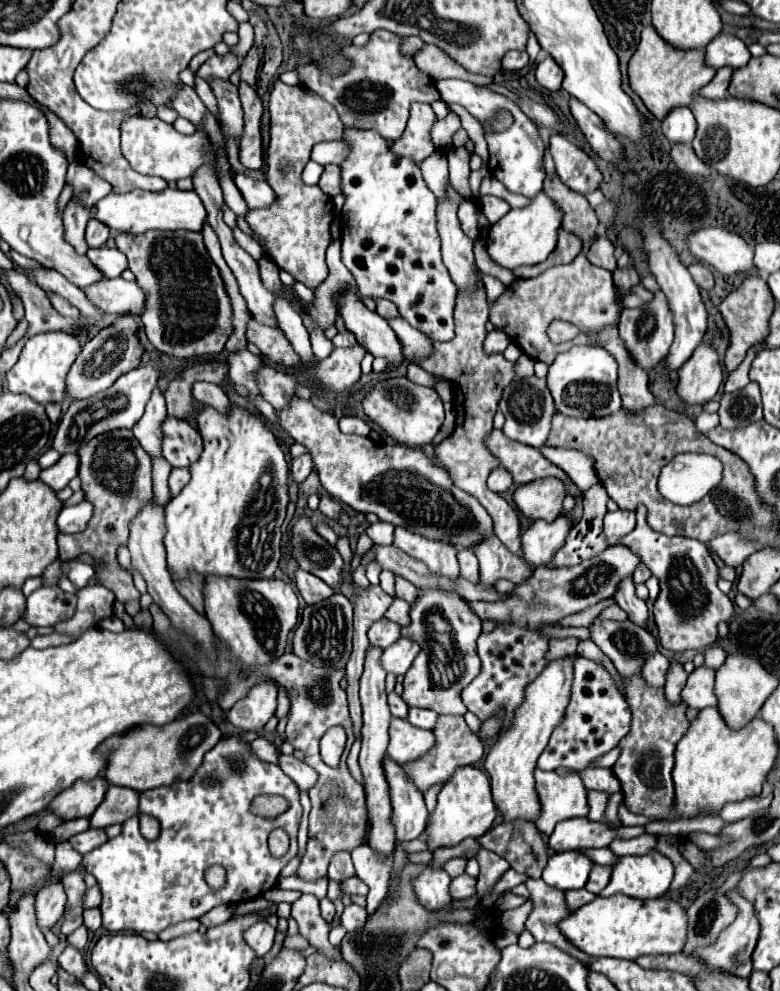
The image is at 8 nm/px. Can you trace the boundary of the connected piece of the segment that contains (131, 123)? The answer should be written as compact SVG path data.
M125 117L121 123L121 149L131 167L141 175L157 175L165 181L179 181L183 177L193 177L195 169L203 165L203 153L211 153L211 161L215 163L215 147L203 133L181 135L173 125L161 123L157 117L145 119Z

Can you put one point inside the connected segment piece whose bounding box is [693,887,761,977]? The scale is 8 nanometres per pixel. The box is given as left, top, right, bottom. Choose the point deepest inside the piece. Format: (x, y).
(732, 952)

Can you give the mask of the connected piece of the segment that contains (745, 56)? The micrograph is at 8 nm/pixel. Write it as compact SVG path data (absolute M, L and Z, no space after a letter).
M717 35L707 47L705 47L705 61L707 65L721 69L721 67L743 67L747 65L751 59L751 53L747 49L747 45L735 37L735 35Z

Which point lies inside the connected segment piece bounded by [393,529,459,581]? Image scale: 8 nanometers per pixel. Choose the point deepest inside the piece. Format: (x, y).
(441, 559)

